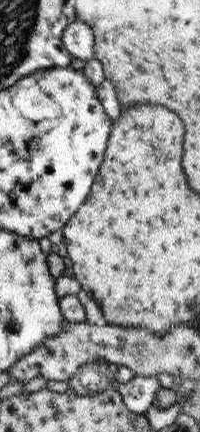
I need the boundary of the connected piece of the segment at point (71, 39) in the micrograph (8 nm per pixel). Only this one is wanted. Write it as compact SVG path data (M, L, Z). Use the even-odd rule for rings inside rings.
M75 20L66 25L61 32L61 43L70 57L86 62L94 58L93 31L83 21Z

